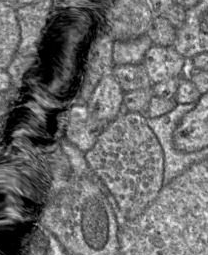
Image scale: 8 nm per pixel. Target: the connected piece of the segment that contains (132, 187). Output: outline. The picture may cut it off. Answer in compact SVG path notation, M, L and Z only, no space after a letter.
M141 112L119 114L84 154L84 162L113 196L126 221L142 214L163 186L163 149Z

